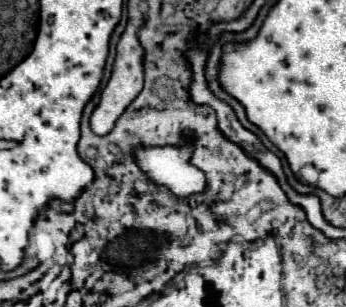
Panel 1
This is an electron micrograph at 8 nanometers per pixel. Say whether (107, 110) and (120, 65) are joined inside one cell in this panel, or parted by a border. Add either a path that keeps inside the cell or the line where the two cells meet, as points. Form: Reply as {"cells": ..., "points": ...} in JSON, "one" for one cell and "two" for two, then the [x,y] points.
{"cells":"one","points":[[113,88]]}

